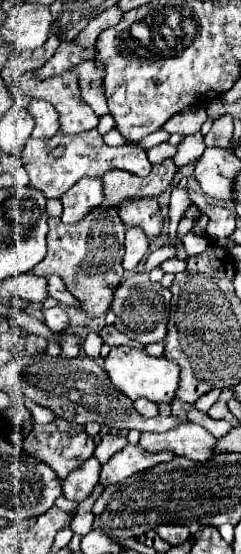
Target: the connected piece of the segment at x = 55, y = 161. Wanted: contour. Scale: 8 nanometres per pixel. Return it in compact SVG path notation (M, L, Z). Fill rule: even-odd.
M96 129L84 131L80 135L68 135L66 133L56 133L54 139L30 139L22 151L22 163L24 169L30 175L32 187L38 187L44 191L44 195L50 197L60 197L62 193L68 191L78 179L82 177L102 177L108 169L126 169L130 173L136 173L140 177L146 177L152 169L146 151L138 145L122 145L122 147L110 147L104 143L102 135Z

